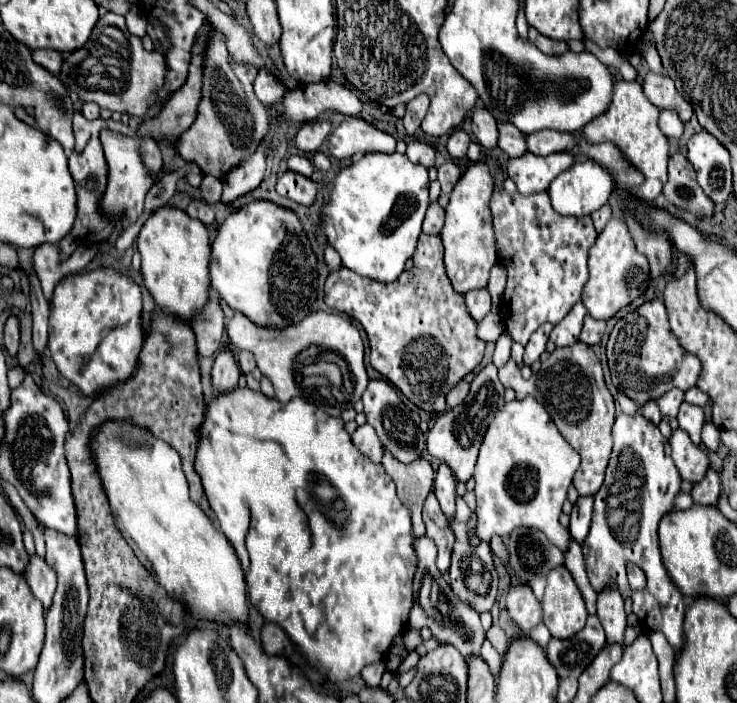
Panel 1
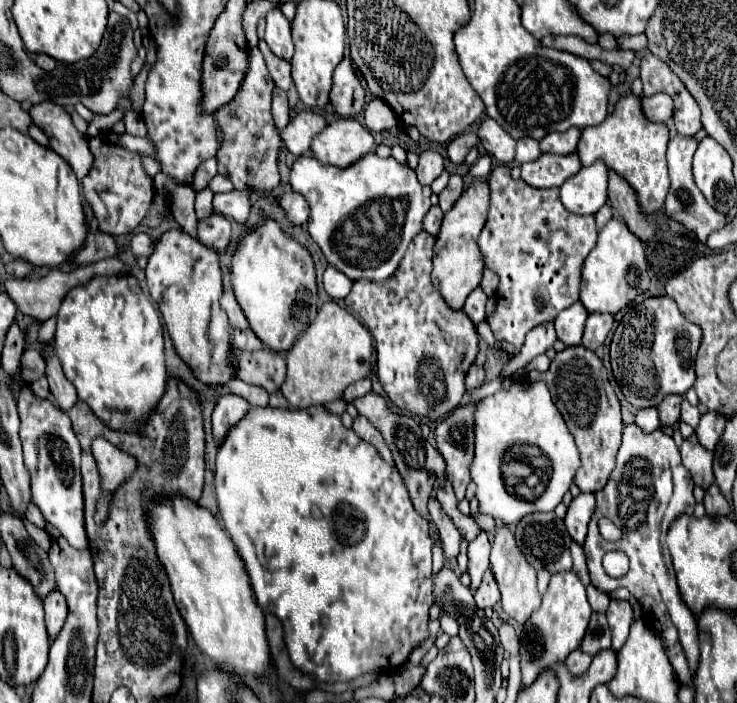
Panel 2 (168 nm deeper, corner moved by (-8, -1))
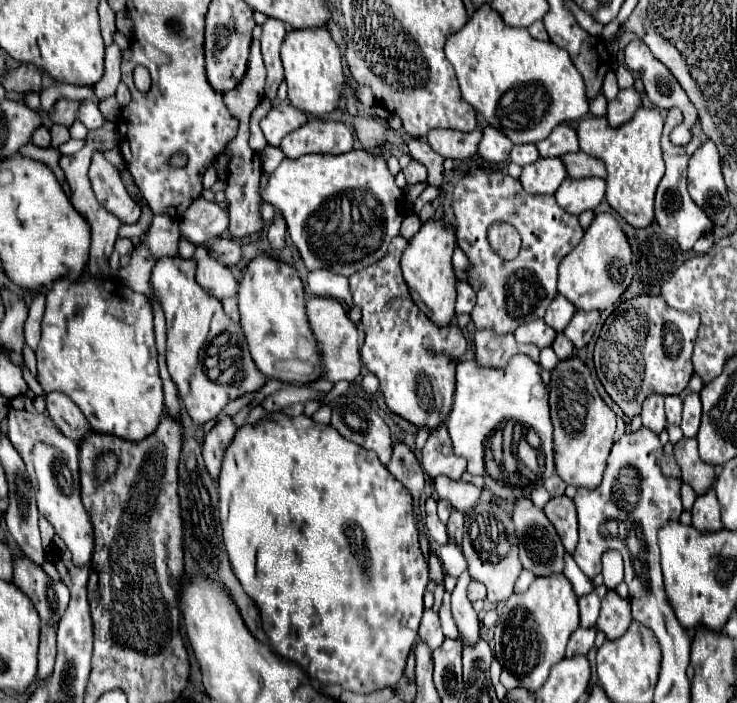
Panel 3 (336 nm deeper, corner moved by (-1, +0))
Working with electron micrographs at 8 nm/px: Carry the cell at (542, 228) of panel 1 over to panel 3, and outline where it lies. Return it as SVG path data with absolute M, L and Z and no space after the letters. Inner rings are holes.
M477 171L461 179L453 191L453 213L455 213L455 229L457 229L459 247L465 251L465 255L471 261L469 283L477 293L477 305L471 311L471 319L475 327L489 329L495 335L509 335L525 323L543 319L549 303L559 293L557 269L559 269L561 259L583 239L585 229L579 225L579 219L561 211L553 195L531 195L523 189L519 179L513 179L501 171L493 171L489 175L483 171ZM495 223L509 223L521 235L521 251L511 261L501 259L489 245L489 227L493 227Z

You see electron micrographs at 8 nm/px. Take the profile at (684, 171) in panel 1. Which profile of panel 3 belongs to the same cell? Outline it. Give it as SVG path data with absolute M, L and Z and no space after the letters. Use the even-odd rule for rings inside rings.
M671 109L665 117L665 127L663 127L663 137L661 137L661 147L663 147L663 159L667 165L667 173L661 179L659 187L657 187L657 195L655 195L655 219L659 223L659 227L673 237L681 249L689 251L693 249L695 241L703 235L713 231L713 221L705 215L705 211L701 211L701 207L697 207L693 203L693 199L687 193L687 161L689 157L695 153L695 149L701 145L701 141L689 141L687 145L673 145L669 135L671 131L683 121L683 115L679 109Z

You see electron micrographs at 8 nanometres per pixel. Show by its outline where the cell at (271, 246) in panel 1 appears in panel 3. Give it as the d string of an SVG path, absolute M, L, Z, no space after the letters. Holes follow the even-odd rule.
M259 253L243 271L237 291L241 327L257 369L287 383L309 383L319 377L319 351L305 319L303 281L285 261Z

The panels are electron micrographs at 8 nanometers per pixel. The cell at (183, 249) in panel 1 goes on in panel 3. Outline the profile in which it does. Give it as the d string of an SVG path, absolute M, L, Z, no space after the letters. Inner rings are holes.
M161 257L155 261L151 273L151 287L161 303L167 321L167 367L171 379L175 381L179 397L183 399L191 419L201 425L219 415L229 401L241 397L243 393L261 389L265 385L265 375L249 373L249 379L237 379L237 383L231 383L229 387L217 387L217 383L209 381L209 377L205 375L205 367L201 367L201 347L205 347L207 343L211 323L213 319L217 319L217 325L231 325L231 323L225 323L221 303L209 293L205 293L197 283L195 267L197 267L195 259Z

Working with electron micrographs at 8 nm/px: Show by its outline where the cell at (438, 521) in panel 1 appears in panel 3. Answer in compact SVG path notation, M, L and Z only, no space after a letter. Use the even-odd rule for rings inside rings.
M429 497L425 501L425 525L427 525L433 545L439 547L439 545L447 543L447 531L445 531L445 525L437 517L437 499L433 499L433 497Z

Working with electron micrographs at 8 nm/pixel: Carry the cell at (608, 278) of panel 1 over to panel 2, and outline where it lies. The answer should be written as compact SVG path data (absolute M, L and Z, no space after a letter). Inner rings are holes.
M612 218L602 230L598 230L598 244L586 256L582 264L580 302L588 312L620 312L628 302L640 296L650 286L648 264L642 242L628 230L624 220Z

